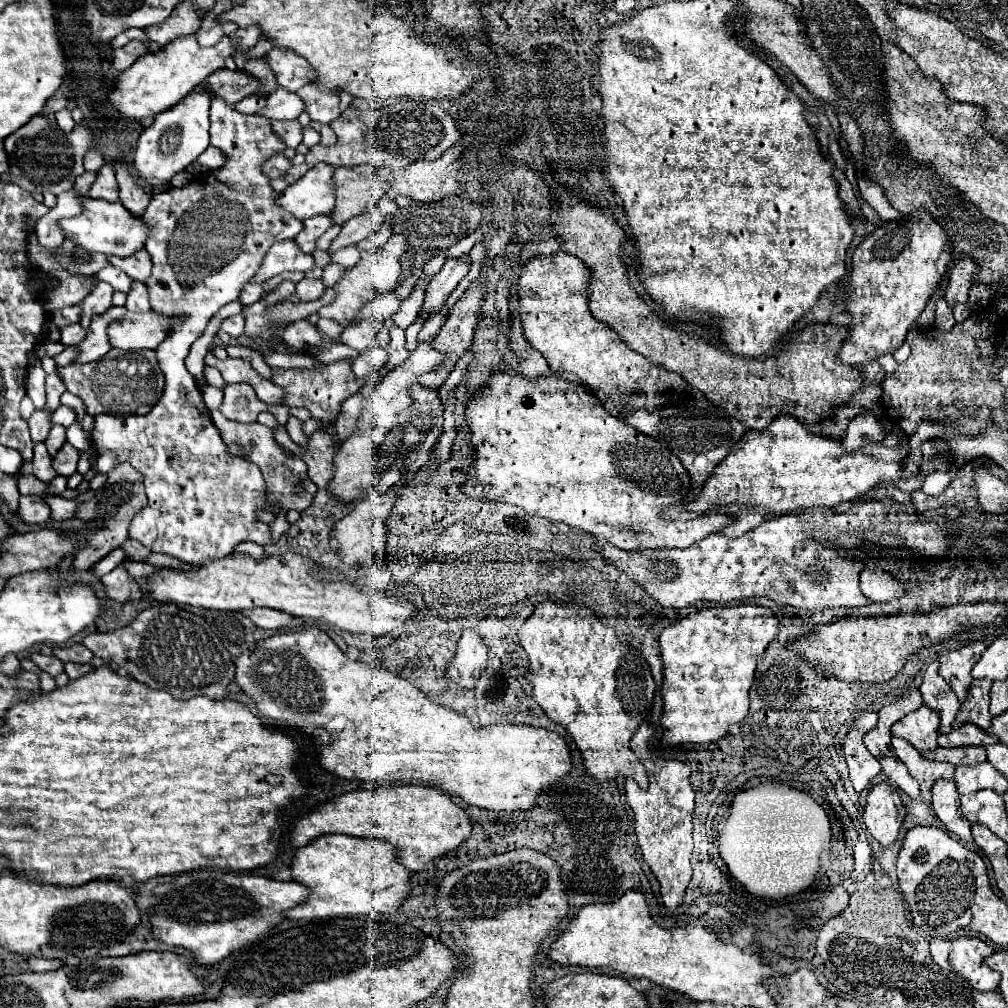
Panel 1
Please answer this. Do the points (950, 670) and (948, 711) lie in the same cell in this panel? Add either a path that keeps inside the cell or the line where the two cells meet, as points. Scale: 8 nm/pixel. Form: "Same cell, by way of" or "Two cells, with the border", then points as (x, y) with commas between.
Two cells, with the border (938, 660), (940, 662), (939, 674), (949, 683), (949, 686), (951, 686), (953, 692), (957, 695), (957, 698), (961, 703)

